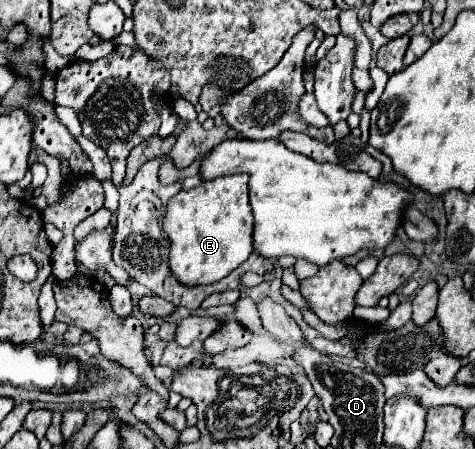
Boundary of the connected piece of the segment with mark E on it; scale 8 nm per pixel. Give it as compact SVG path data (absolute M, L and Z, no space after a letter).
M245 173L217 177L213 181L201 183L201 187L191 191L179 191L169 199L161 227L169 239L169 269L181 285L197 287L221 281L253 253L253 213L247 197L247 179L249 177L245 177Z

